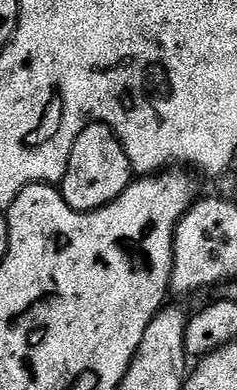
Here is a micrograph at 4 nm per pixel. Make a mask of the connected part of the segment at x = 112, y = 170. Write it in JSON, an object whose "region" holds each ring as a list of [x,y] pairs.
{"region":[[[90,123],[83,131],[79,131],[79,139],[75,139],[75,147],[71,147],[67,171],[59,188],[63,199],[71,208],[86,213],[119,199],[119,195],[123,195],[134,177],[133,165],[127,159],[127,151],[123,151],[119,139],[111,129],[100,123]]]}

